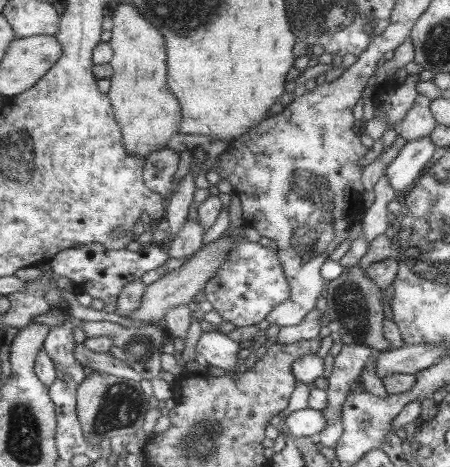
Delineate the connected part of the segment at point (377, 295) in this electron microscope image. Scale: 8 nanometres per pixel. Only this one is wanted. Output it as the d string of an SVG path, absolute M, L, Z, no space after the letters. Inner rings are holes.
M354 266L346 267L346 272L341 272L337 278L325 282L326 302L325 316L337 325L337 334L345 346L349 344L361 344L369 346L373 351L387 352L389 341L382 334L382 312L381 292L382 289L373 284L363 269Z

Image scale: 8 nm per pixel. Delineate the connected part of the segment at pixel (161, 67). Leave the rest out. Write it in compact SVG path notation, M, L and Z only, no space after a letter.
M127 1L117 2L110 12L113 20L112 36L109 41L114 48L114 57L110 62L115 70L112 87L107 96L112 100L114 113L123 131L123 147L129 155L137 155L145 160L149 153L163 149L167 140L173 133L179 132L179 119L181 119L181 107L178 98L169 89L165 82L165 40L162 33L158 31L137 11L135 5Z

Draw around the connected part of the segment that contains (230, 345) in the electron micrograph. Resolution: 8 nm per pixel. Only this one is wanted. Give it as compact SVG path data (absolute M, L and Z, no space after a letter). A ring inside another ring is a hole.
M214 329L202 332L195 350L198 358L205 364L222 368L225 372L234 372L237 368L237 351L242 344L229 340L224 334L219 334Z

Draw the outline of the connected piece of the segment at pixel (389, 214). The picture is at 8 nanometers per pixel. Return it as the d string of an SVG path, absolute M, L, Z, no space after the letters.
M385 173L377 180L372 190L375 193L375 201L369 209L364 210L361 221L362 238L367 242L367 248L375 236L384 234L395 219L395 212L399 212L400 208L394 199L395 192L389 187Z

